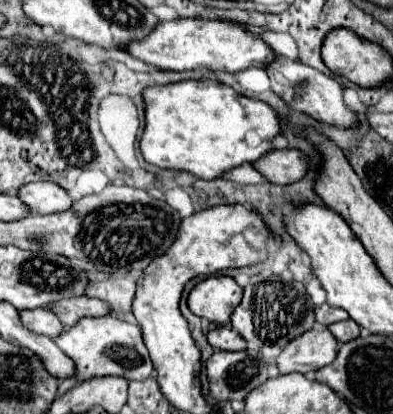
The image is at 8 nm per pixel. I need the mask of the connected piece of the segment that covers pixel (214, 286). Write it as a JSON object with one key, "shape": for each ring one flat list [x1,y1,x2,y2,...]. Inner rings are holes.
{"shape":[[216,275,200,281,190,291,188,307,198,317,226,325,238,301,242,301,242,287,236,283,236,279,228,275]]}

